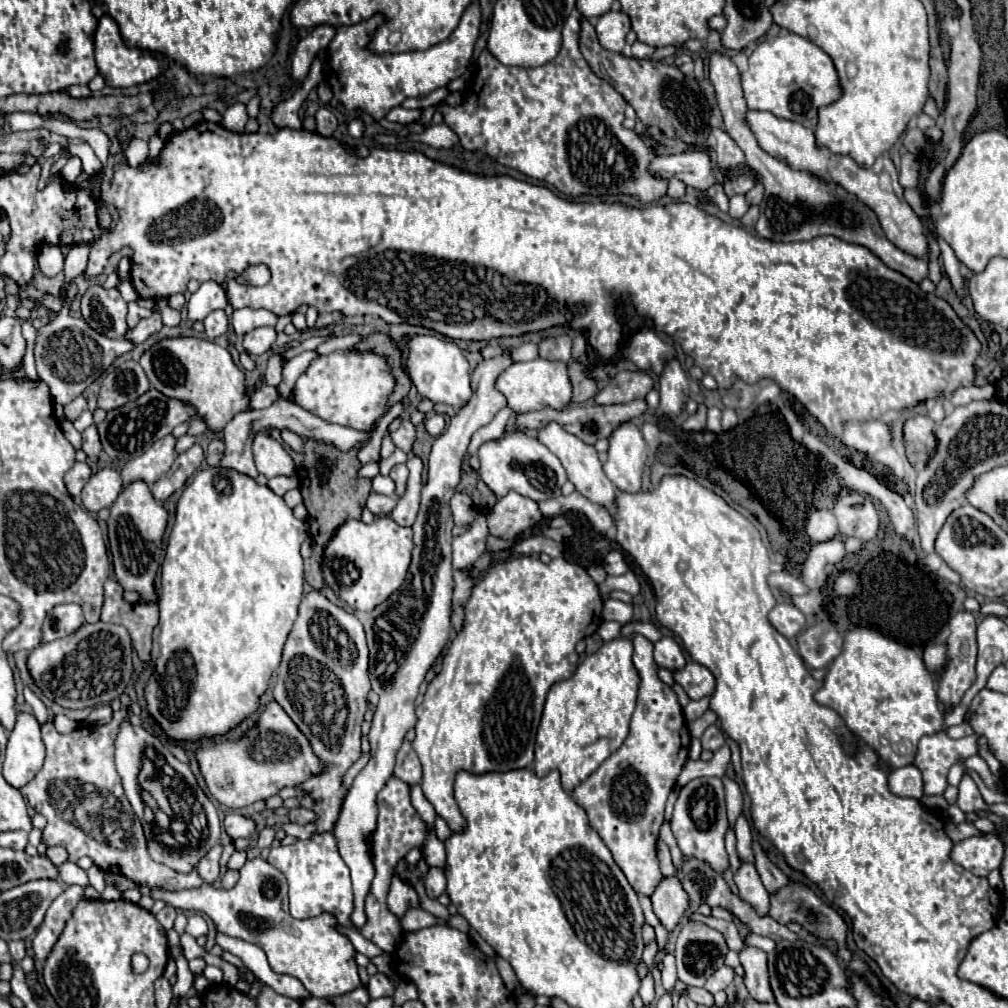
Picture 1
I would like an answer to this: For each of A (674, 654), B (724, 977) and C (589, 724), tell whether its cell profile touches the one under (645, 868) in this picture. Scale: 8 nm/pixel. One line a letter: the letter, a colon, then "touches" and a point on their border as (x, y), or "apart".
A: touches (653, 655)
B: apart
C: touches (630, 720)

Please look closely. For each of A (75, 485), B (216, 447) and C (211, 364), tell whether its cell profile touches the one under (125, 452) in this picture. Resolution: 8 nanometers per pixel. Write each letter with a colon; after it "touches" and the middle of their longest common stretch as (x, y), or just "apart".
A: apart
B: apart
C: touches (175, 399)

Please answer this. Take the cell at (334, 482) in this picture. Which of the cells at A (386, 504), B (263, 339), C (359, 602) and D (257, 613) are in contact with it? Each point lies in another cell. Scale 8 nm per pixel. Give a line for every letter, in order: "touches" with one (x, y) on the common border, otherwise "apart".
A: touches (366, 499)
B: apart
C: touches (326, 546)
D: touches (303, 573)

